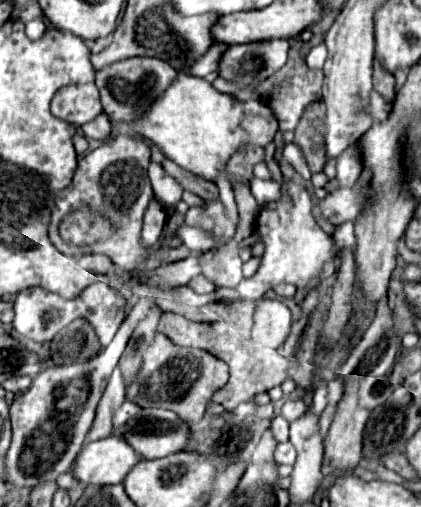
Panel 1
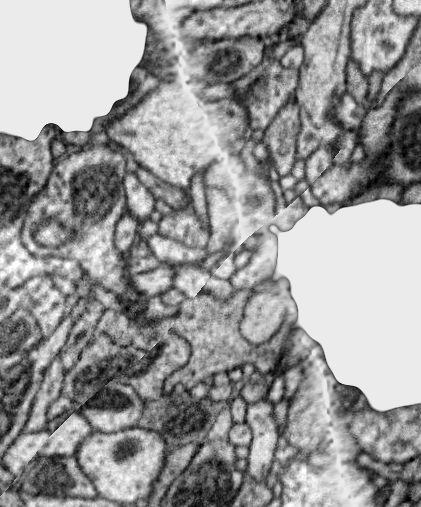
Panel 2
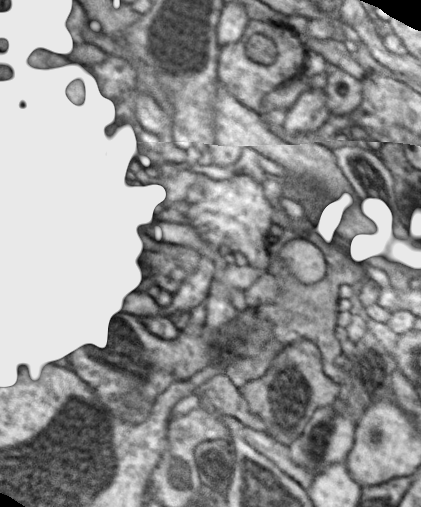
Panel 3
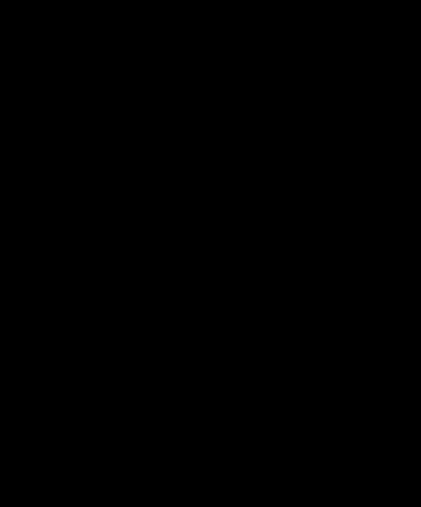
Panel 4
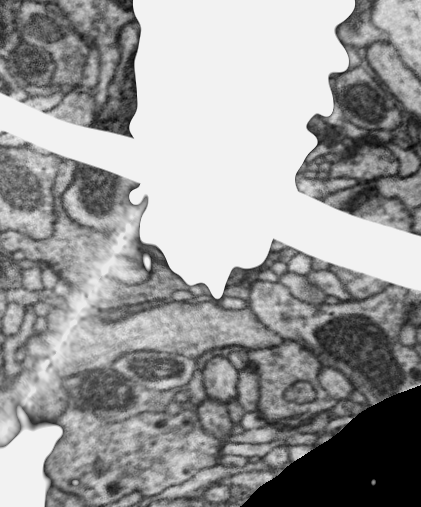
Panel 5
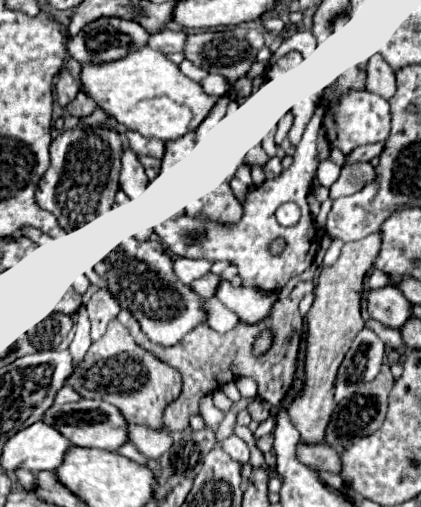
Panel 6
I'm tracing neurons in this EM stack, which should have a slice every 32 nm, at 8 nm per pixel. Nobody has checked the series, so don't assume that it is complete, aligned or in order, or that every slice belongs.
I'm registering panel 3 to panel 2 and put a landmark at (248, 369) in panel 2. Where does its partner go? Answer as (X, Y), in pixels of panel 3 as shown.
(344, 291)

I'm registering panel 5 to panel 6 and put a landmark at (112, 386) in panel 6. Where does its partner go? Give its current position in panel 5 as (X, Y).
(4, 181)

